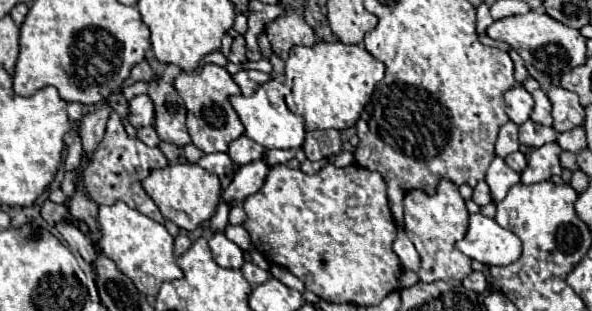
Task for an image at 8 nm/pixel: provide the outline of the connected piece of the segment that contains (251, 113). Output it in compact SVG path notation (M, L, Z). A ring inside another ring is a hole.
M270 79L270 81L262 83L250 97L244 97L244 95L230 97L230 103L232 103L234 111L238 113L242 125L246 129L246 135L266 149L292 149L292 147L300 147L304 141L304 135L306 135L304 119L294 115L286 107L287 89L289 91L289 88L284 83L280 83L278 79Z

